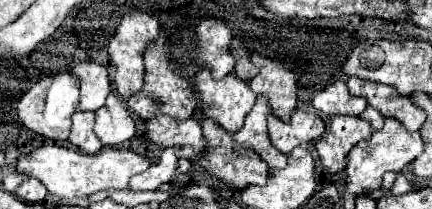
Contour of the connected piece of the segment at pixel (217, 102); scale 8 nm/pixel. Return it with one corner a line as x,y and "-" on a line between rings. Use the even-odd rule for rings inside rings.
206,67
196,73
196,89
202,97
202,113
216,119
232,133
242,127
244,117
250,113
256,101
248,81
238,79
234,73
226,75
224,79
214,79

